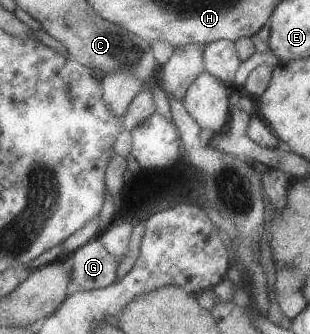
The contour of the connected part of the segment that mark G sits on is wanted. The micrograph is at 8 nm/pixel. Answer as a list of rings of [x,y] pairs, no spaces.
[[[99,238],[93,239],[67,260],[73,269],[71,280],[78,283],[81,291],[112,286],[121,262],[110,254]]]

